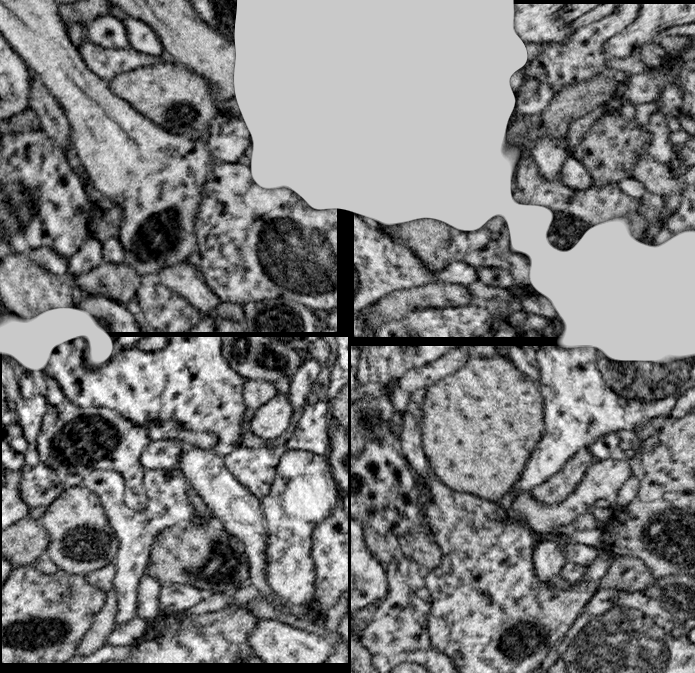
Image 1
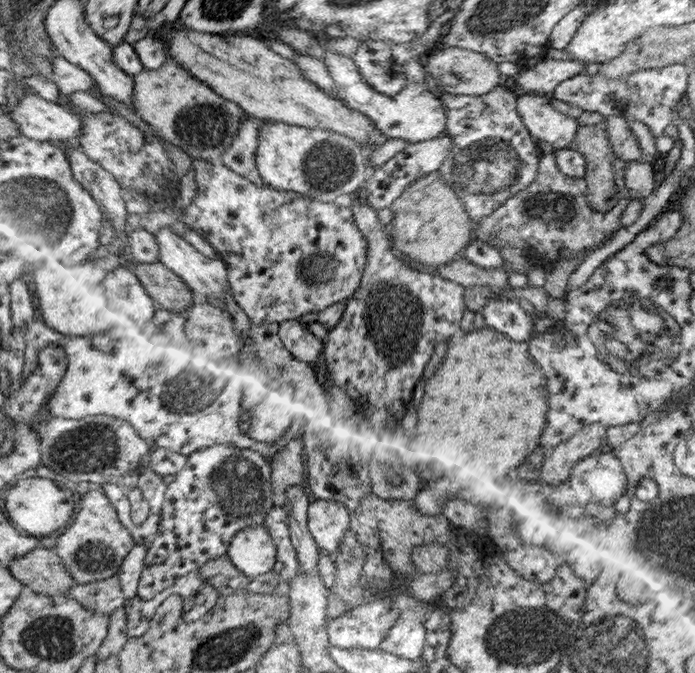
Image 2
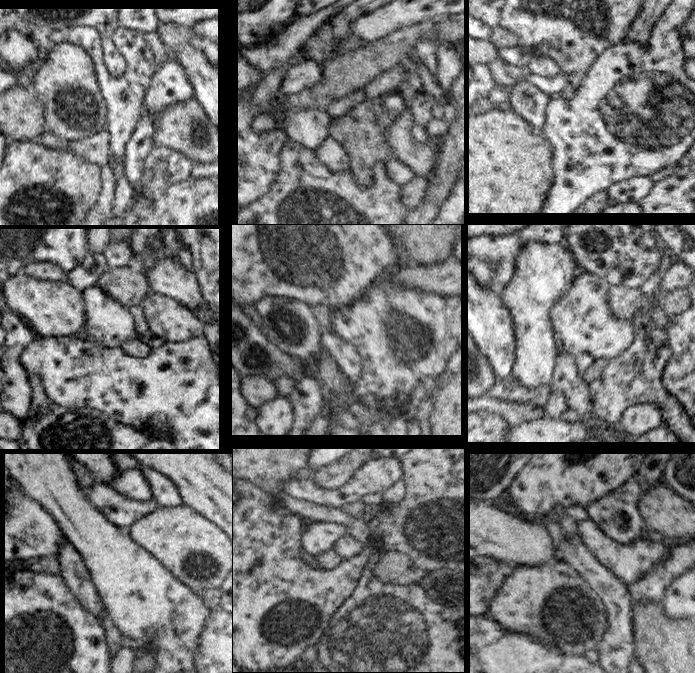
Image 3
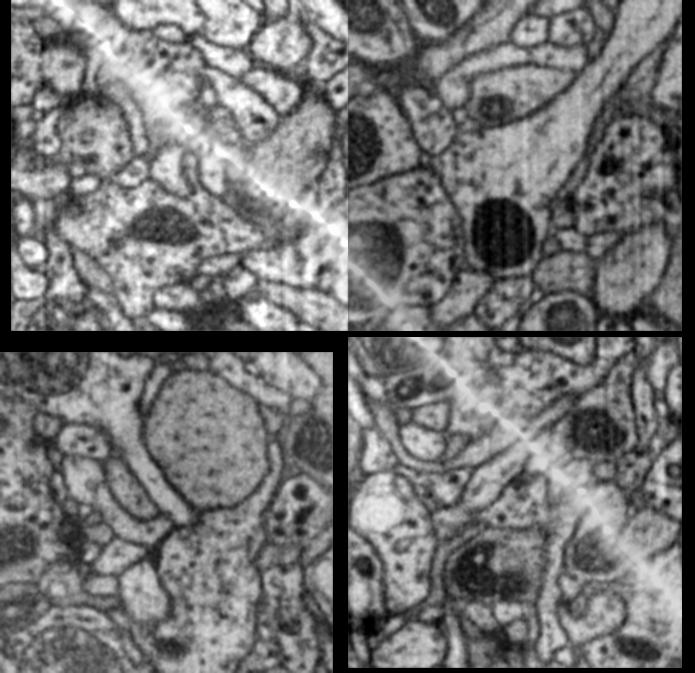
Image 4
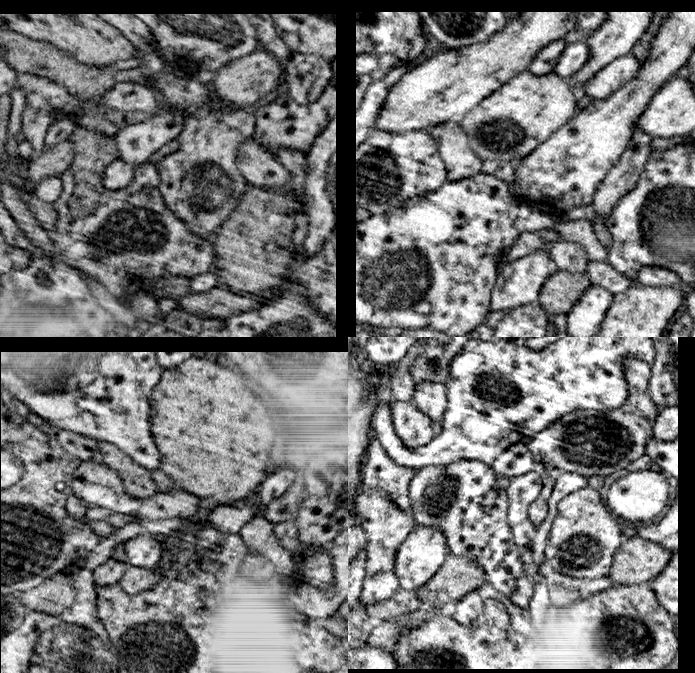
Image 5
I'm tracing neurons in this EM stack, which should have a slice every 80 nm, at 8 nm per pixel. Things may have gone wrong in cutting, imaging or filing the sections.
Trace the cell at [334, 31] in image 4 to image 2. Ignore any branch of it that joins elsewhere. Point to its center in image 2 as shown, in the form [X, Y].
[355, 4]

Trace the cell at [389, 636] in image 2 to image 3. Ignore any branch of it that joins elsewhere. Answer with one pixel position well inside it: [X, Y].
[637, 420]

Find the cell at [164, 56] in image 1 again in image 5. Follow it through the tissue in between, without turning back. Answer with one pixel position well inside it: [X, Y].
[621, 73]

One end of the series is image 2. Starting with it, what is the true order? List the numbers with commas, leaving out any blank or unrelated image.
2, 5, 3, 1, 4

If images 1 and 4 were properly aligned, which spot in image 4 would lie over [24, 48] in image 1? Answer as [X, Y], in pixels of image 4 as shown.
[651, 44]

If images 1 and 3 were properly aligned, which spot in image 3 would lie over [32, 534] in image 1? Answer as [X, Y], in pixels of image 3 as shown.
[20, 94]

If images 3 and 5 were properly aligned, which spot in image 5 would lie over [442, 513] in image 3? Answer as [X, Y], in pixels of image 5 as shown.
[22, 523]

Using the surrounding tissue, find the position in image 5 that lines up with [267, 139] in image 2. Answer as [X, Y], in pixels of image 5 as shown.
[429, 149]

